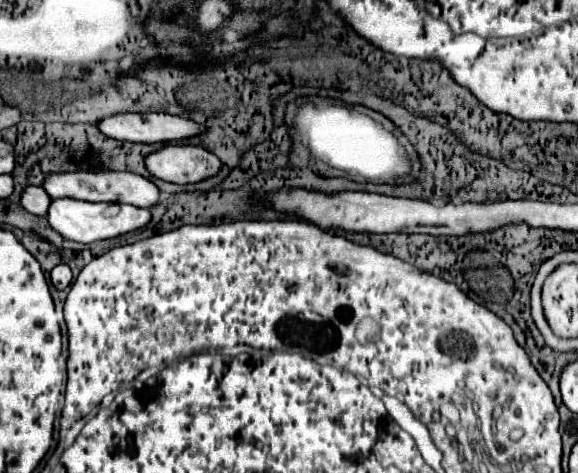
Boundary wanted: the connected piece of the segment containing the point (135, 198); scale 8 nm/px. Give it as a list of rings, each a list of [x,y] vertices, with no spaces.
[[[75,171],[75,173],[57,173],[49,175],[43,183],[43,189],[51,195],[51,199],[71,197],[79,201],[91,203],[127,203],[143,209],[151,209],[159,205],[159,189],[153,181],[135,175],[135,173],[93,173],[93,171]]]

